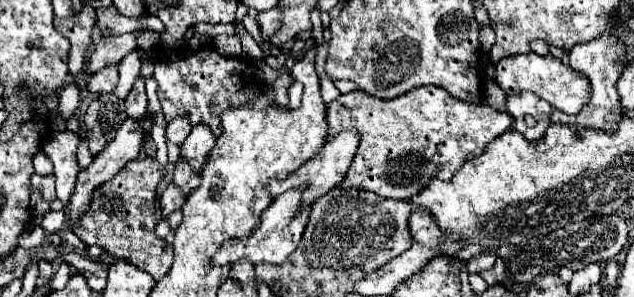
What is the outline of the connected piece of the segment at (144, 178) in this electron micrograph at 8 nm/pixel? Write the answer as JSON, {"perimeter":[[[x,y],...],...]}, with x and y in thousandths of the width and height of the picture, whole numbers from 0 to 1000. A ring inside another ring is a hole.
{"perimeter":[[[232,529],[200,549],[200,562],[194,562],[194,576],[188,576],[175,616],[150,643],[144,710],[131,724],[125,764],[118,764],[115,785],[137,825],[156,825],[169,859],[216,892],[244,946],[257,939],[257,926],[263,926],[270,906],[273,872],[273,838],[260,818],[260,805],[244,798],[244,643],[257,589],[260,569],[244,535]]]}

